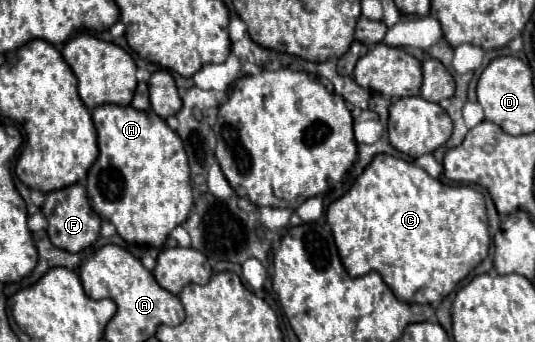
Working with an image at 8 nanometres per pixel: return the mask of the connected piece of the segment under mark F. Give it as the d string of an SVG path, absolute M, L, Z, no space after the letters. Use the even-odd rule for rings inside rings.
M71 184L67 188L55 190L55 192L47 192L45 194L45 202L41 206L43 216L47 218L49 226L47 226L47 234L51 238L51 242L55 246L61 246L63 250L85 250L89 248L97 236L99 236L99 228L101 228L101 218L93 212L89 198L87 198L87 190L83 184Z

